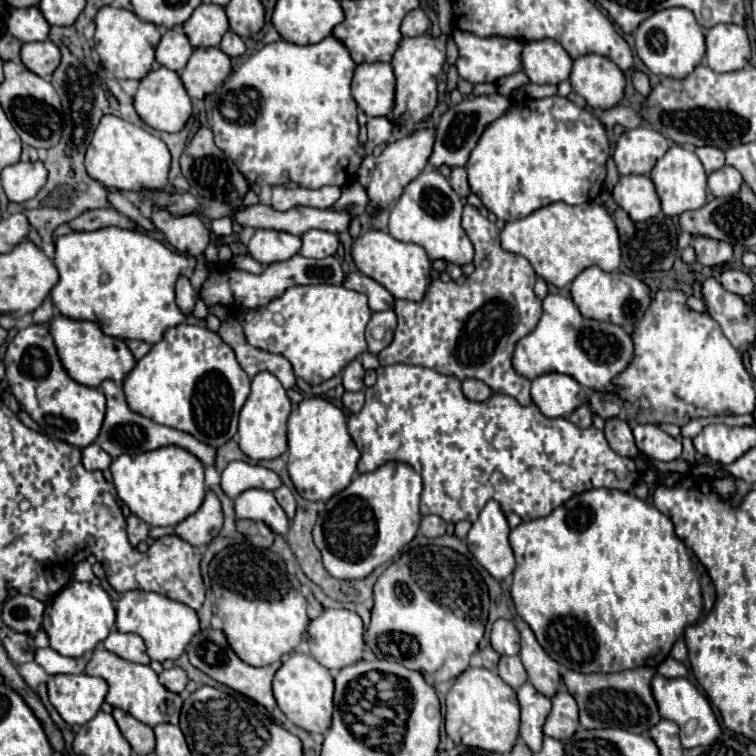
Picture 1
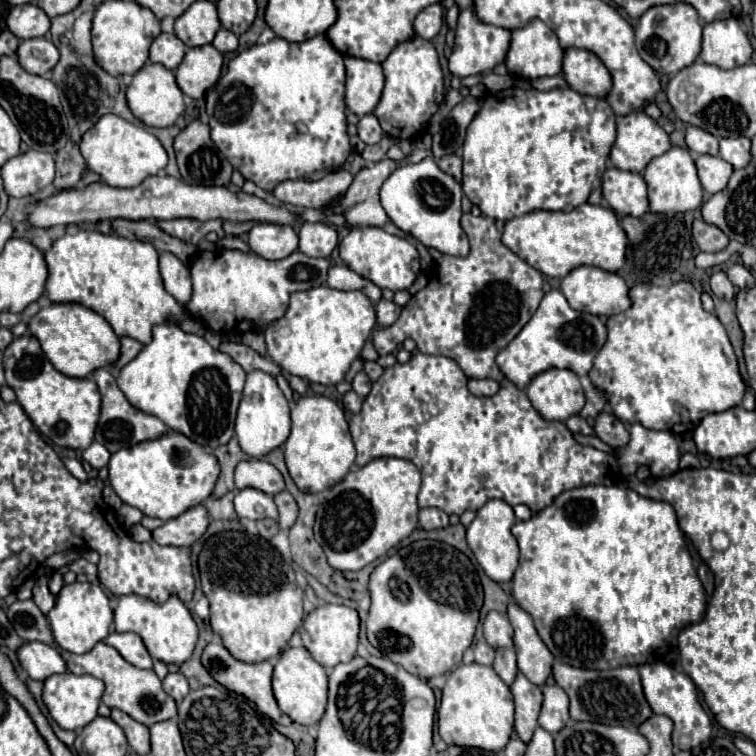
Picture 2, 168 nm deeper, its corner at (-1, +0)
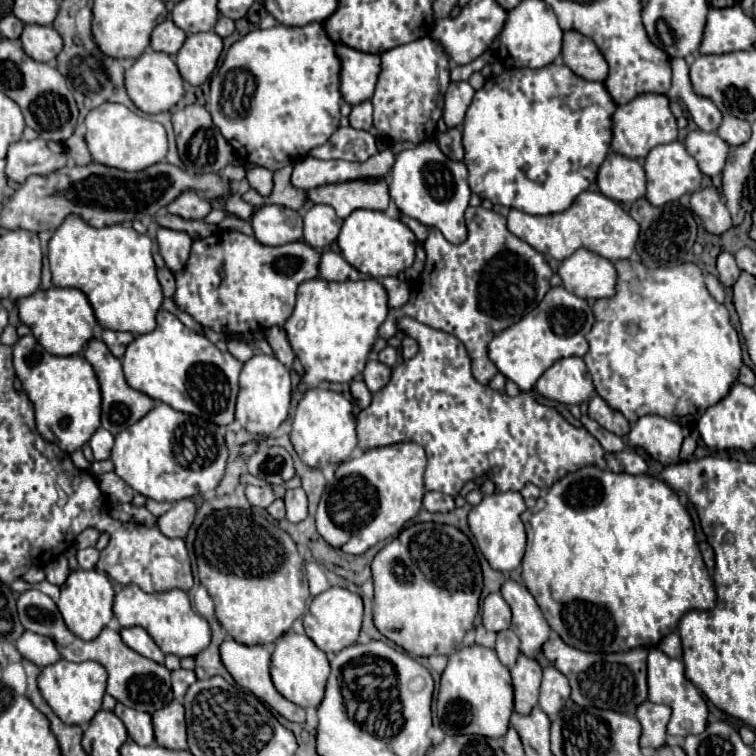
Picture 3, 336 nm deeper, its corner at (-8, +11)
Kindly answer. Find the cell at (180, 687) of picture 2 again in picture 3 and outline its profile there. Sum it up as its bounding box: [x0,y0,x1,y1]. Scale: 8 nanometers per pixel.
[172,669,196,701]

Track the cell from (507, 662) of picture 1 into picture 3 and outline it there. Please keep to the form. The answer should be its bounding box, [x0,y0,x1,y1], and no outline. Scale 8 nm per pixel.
[496,629,520,669]

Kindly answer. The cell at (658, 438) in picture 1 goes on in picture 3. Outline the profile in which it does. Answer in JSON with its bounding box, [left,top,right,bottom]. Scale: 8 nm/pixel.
[628,415,690,465]

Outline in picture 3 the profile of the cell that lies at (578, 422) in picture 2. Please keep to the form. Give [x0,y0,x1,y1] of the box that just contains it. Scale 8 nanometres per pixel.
[582,415,624,453]

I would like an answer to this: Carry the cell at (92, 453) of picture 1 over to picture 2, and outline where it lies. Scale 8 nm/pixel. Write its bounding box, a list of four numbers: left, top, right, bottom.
[83,442,111,470]

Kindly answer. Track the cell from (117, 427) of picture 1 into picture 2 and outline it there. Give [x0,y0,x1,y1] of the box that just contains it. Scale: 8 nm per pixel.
[93,366,169,452]

